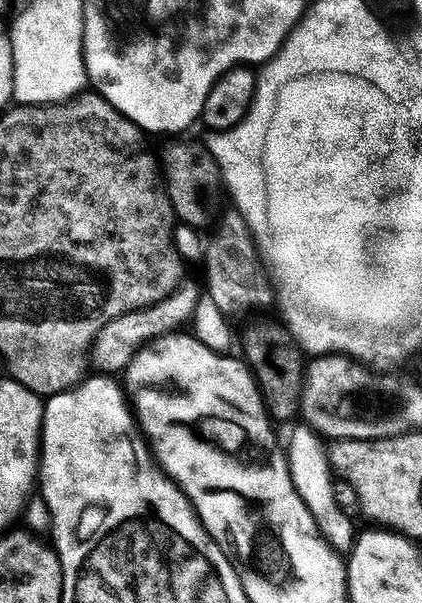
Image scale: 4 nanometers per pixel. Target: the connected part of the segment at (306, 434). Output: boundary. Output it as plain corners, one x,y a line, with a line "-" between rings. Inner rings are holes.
301,426
293,430
288,440
290,442
290,448
286,450
288,473
293,477
294,486
300,489
300,496
304,499
304,505
310,510
321,538
336,552
341,554
351,552
356,543
358,528
352,525
353,517
347,516
336,501
336,484
327,463
327,453
323,445
320,446
321,437
313,429

